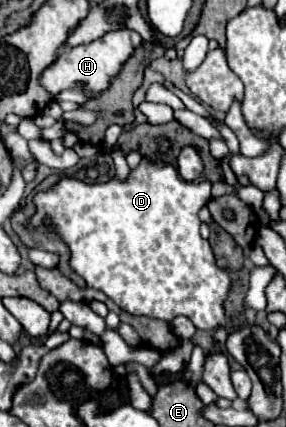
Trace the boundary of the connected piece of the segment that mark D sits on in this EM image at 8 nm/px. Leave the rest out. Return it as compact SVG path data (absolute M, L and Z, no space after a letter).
M143 157L141 163L131 169L125 181L113 177L107 183L87 185L73 177L61 177L51 189L45 189L33 197L35 213L31 217L31 225L41 227L45 225L45 219L49 219L55 233L71 251L71 269L85 279L87 287L103 291L123 311L163 321L185 315L197 329L217 329L225 325L221 303L229 291L231 277L227 271L217 267L209 241L203 239L199 233L201 221L197 213L209 199L209 183L187 183L169 163Z

